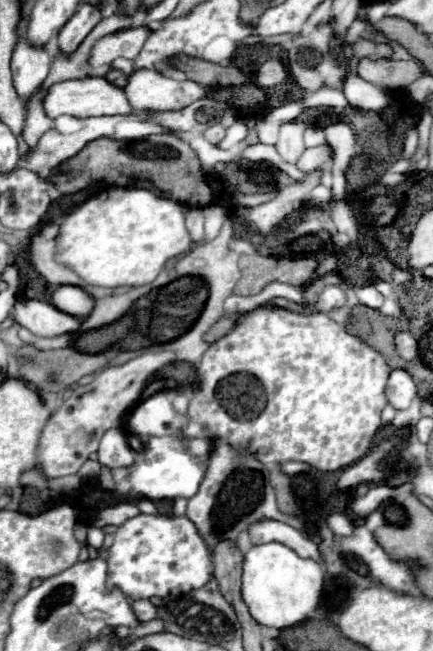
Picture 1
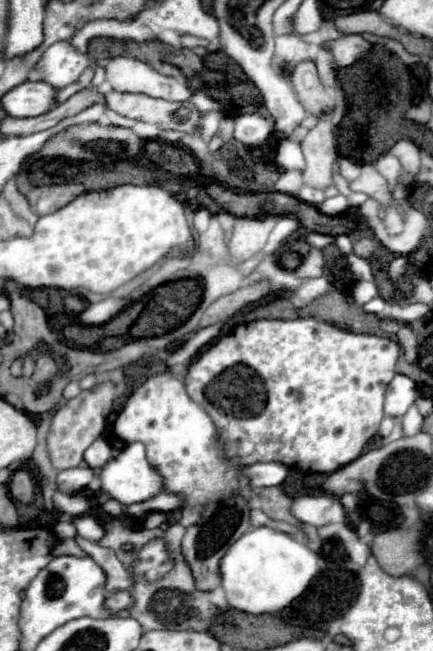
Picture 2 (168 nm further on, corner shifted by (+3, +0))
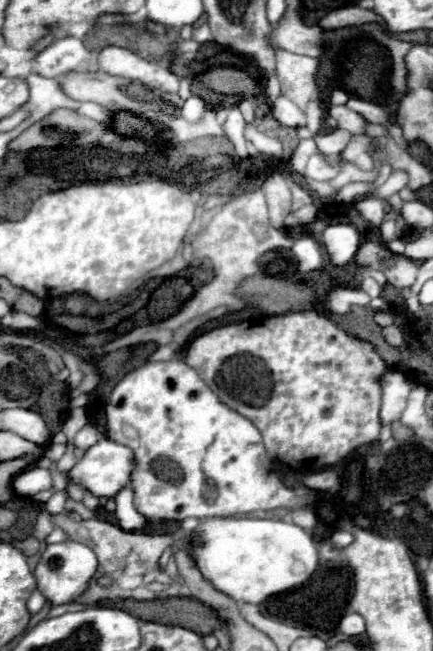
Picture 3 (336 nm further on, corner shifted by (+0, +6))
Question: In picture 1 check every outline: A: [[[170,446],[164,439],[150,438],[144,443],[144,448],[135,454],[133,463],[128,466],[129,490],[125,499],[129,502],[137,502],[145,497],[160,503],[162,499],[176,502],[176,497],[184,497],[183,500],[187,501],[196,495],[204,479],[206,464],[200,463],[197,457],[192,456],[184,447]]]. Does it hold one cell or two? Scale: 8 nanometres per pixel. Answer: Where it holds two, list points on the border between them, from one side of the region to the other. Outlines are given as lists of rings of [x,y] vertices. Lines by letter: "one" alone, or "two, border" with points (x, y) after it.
A: one

